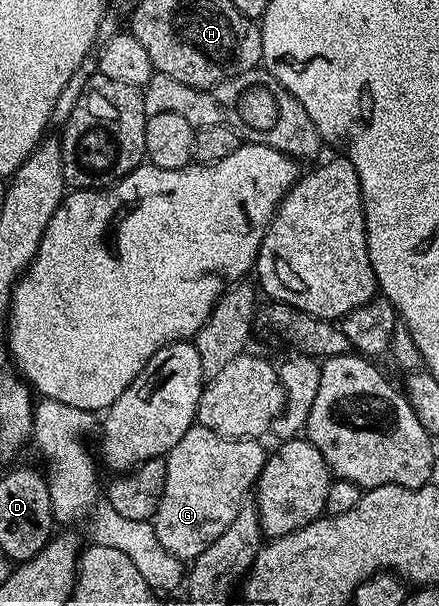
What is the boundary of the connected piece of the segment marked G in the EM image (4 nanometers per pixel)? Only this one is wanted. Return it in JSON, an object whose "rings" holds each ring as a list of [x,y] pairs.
{"rings":[[[193,425],[170,449],[166,465],[166,485],[164,495],[154,516],[154,526],[158,541],[174,557],[191,561],[202,553],[222,533],[226,525],[238,517],[238,509],[245,506],[247,497],[256,486],[264,468],[266,450],[259,438],[227,439],[210,429]]]}

